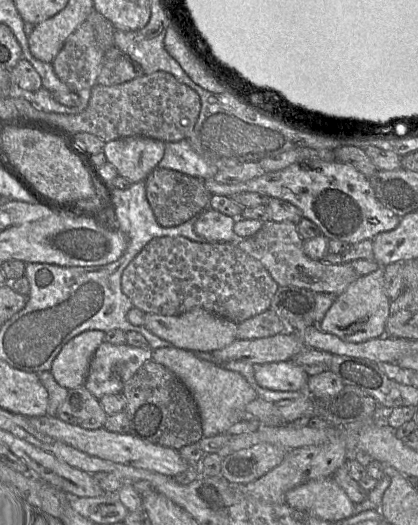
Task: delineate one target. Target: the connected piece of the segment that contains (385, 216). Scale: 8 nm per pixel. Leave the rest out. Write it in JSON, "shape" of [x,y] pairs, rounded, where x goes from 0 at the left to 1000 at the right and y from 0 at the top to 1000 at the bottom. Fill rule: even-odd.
{"shape":[[[730,307],[663,328],[634,330],[605,343],[538,352],[510,341],[483,343],[507,371],[553,375],[572,368],[622,368],[711,394],[787,457],[852,465],[914,442],[945,436],[959,413],[921,396],[902,379],[888,345],[847,316],[813,307]]]}

